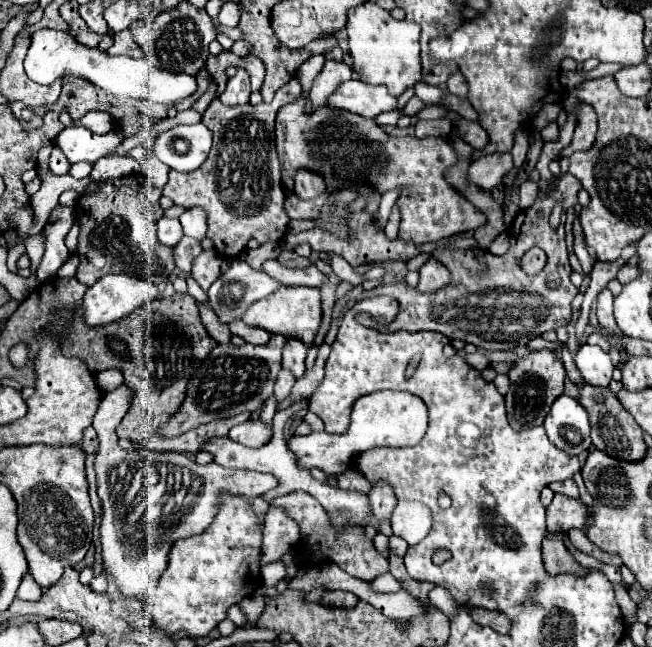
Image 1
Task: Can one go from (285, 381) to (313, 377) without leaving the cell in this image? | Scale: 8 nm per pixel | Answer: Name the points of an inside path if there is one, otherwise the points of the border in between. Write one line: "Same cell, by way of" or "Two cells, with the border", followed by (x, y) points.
Two cells, with the border (278, 406), (281, 405), (282, 402), (286, 401), (286, 398), (288, 398), (291, 389), (294, 387), (294, 384), (296, 383), (296, 379)

